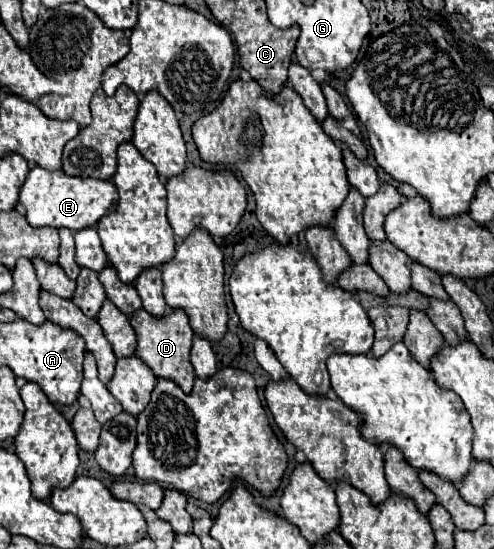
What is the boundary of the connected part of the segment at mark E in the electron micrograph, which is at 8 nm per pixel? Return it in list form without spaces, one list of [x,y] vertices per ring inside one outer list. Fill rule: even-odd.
[[[34,166],[20,190],[20,204],[26,208],[26,220],[34,228],[52,226],[68,228],[72,232],[82,228],[92,228],[98,220],[110,214],[118,204],[118,192],[112,182],[94,180],[94,178],[74,178],[62,170],[48,172],[40,166]]]

